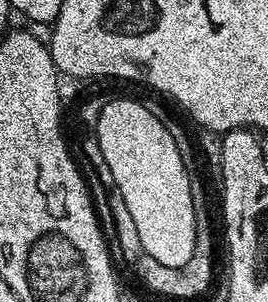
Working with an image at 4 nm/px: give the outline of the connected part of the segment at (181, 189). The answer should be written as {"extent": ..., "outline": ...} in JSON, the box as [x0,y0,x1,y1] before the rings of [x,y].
{"extent":[93,99,193,265],"outline":[[[135,99],[106,100],[98,121],[93,125],[93,135],[99,140],[105,165],[109,173],[113,173],[113,181],[121,197],[125,197],[125,205],[137,229],[138,246],[142,254],[161,265],[186,265],[191,256],[191,195],[187,195],[187,191],[193,186],[193,175],[183,164],[180,140],[175,140],[170,129],[145,104]]]}

